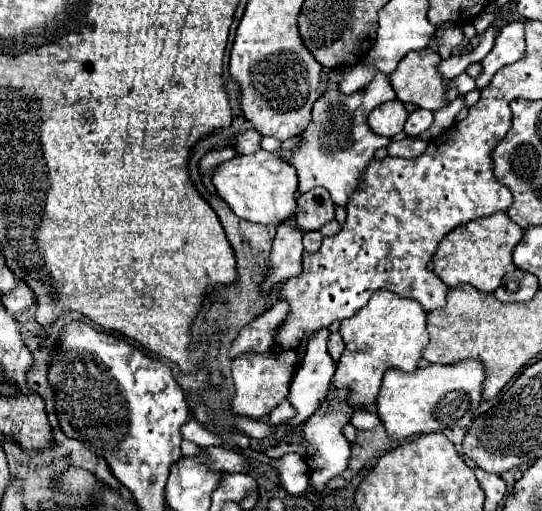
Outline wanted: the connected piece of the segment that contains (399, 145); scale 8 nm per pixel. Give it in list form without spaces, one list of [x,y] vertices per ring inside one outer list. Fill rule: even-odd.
[[[404,138],[400,142],[392,142],[388,146],[388,154],[390,156],[402,156],[402,158],[414,158],[420,156],[426,150],[428,142],[420,140],[420,138]]]

